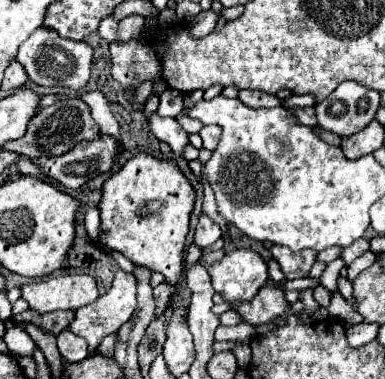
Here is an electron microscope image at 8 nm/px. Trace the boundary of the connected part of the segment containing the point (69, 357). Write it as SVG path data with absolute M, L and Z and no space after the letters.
M64 329L57 337L57 347L63 358L70 363L82 361L88 356L88 345L84 338Z

